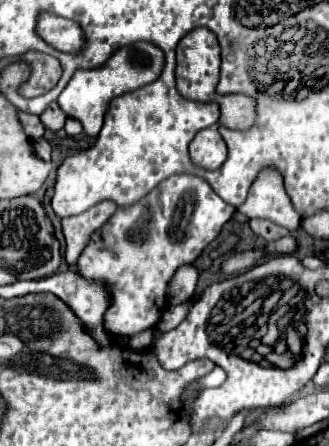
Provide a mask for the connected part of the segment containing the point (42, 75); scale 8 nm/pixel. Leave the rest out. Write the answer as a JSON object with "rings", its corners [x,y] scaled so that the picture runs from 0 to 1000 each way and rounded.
{"rings":[[[91,114],[55,132],[85,132],[91,173],[55,195],[61,213],[134,213],[152,195],[164,195],[188,168],[188,150],[170,128]]]}

